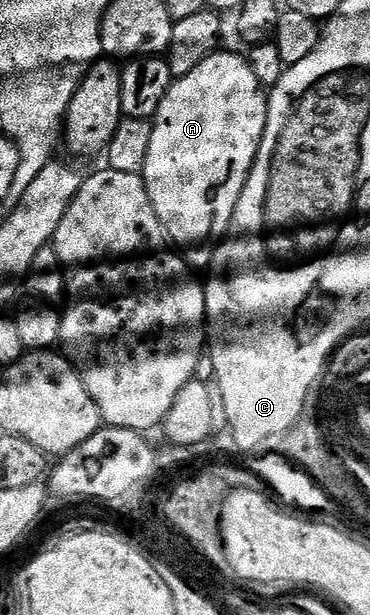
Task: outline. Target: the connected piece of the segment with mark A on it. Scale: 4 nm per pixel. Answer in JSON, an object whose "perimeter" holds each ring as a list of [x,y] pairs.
{"perimeter":[[[225,50],[213,52],[196,66],[196,70],[192,70],[192,74],[177,77],[170,85],[164,102],[160,102],[160,110],[154,115],[148,162],[140,175],[146,182],[156,218],[173,243],[175,240],[186,248],[194,248],[209,240],[221,241],[231,231],[234,211],[254,168],[254,159],[258,156],[266,129],[267,103],[267,93],[256,74],[252,74],[249,59]]]}

